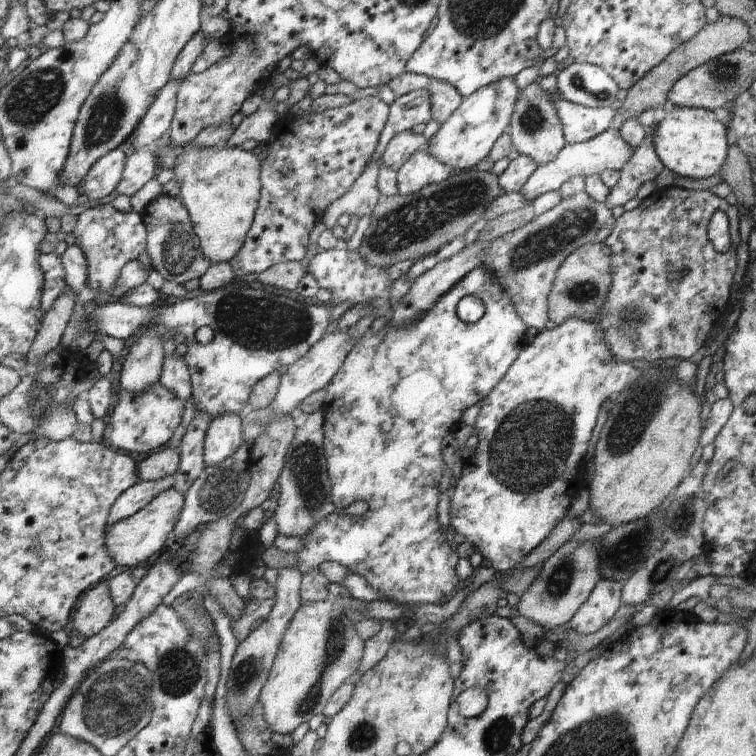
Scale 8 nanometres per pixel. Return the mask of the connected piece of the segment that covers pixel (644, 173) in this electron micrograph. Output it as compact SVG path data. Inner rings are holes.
M649 128L647 140L643 146L635 148L633 156L629 158L629 162L625 162L625 166L621 168L621 178L617 180L617 184L609 190L607 202L605 206L611 210L615 206L623 206L627 200L635 198L637 190L645 184L655 180L655 176L665 168L663 162L657 158L655 150L653 150L653 138L651 138L653 128Z

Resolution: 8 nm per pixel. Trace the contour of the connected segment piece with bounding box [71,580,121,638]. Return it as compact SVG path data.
M105 580L81 596L71 622L83 636L93 638L105 632L115 622L113 618L119 612L121 610L117 608L117 602L113 600L109 580Z

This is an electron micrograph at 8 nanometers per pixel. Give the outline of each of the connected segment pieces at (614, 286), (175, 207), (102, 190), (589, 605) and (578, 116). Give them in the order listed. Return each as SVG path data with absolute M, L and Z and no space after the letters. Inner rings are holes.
M669 186L669 188L655 188L653 194L649 194L645 200L641 200L641 204L631 210L631 212L623 212L617 220L615 220L615 226L611 230L611 234L607 236L605 244L607 248L611 250L611 286L609 286L609 292L607 292L607 300L603 304L603 310L601 310L601 316L595 318L595 324L599 326L599 330L603 332L603 338L605 338L605 346L609 346L613 358L621 364L633 364L635 360L647 360L647 362L655 362L655 360L663 360L663 358L677 358L677 360L687 360L689 356L693 356L705 342L707 342L707 334L709 330L717 324L717 320L721 316L725 316L729 312L729 288L731 288L731 278L735 274L735 248L739 246L739 214L737 214L737 206L729 206L723 198L717 198L713 196L709 190L683 190L683 188L675 188L675 186ZM715 212L723 212L727 218L729 218L729 236L731 236L731 248L729 252L725 254L719 254L713 244L709 242L707 238L707 224L709 224L709 218L715 214Z
M159 196L155 198L145 210L143 210L143 220L149 232L149 248L147 254L153 262L153 268L169 282L177 282L177 284L185 284L193 278L201 278L209 272L209 268L213 266L213 260L205 254L201 238L195 230L193 218L185 206L185 202L175 196Z
M121 148L105 154L105 158L101 158L93 166L89 176L81 182L81 192L89 200L103 200L109 194L113 194L123 180L127 160L129 160L129 156Z
M599 580L595 588L591 590L589 598L581 604L581 608L571 616L569 628L575 630L581 636L595 634L599 628L603 628L615 612L621 608L621 588L623 580Z
M545 76L539 86L555 106L555 112L557 112L561 126L563 126L563 138L567 144L587 142L587 140L595 138L597 134L611 128L611 124L613 124L611 120L615 116L615 110L587 108L587 106L579 106L579 104L571 104L567 100L563 100L559 96L555 76Z

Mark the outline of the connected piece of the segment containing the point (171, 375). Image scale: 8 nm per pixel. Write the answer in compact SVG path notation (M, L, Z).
M173 352L171 356L165 358L161 382L169 390L173 390L173 394L177 394L177 398L181 398L183 402L189 400L191 394L193 394L193 374L191 374L191 368L189 368L187 360L183 356L179 356L177 352Z

